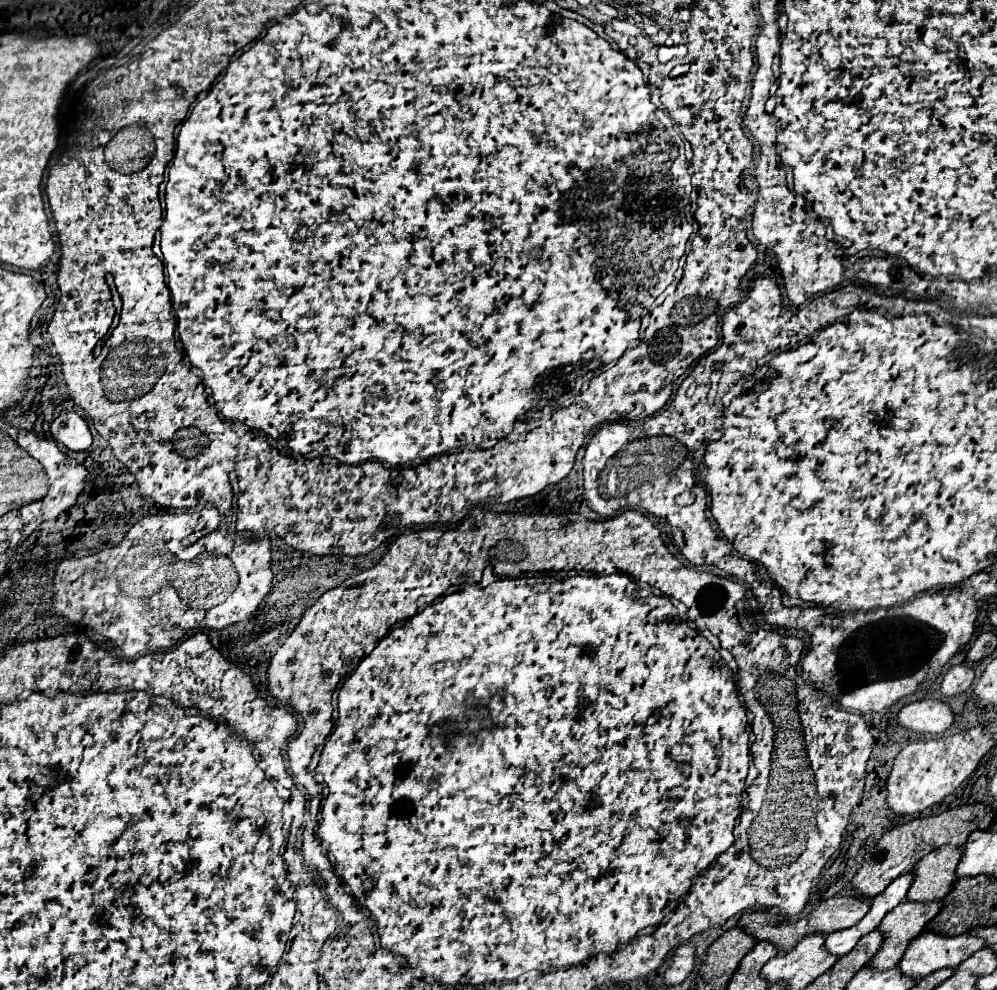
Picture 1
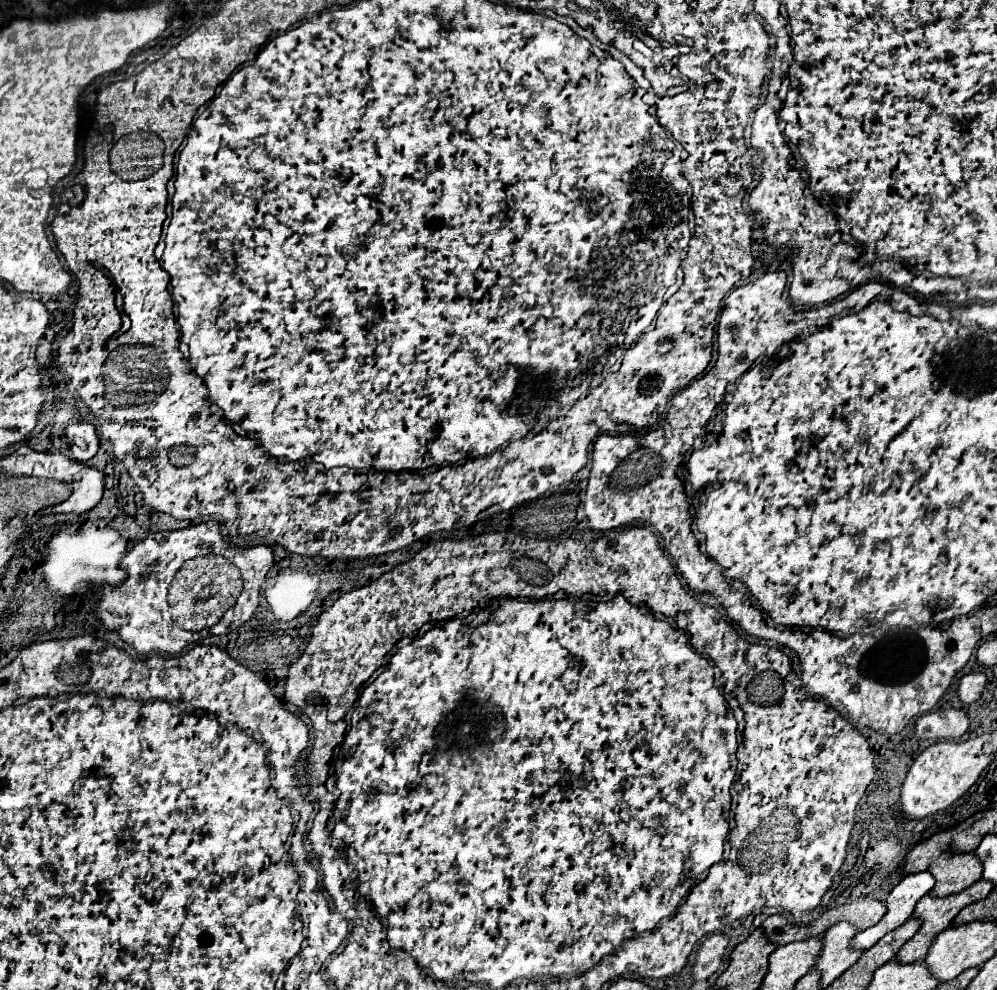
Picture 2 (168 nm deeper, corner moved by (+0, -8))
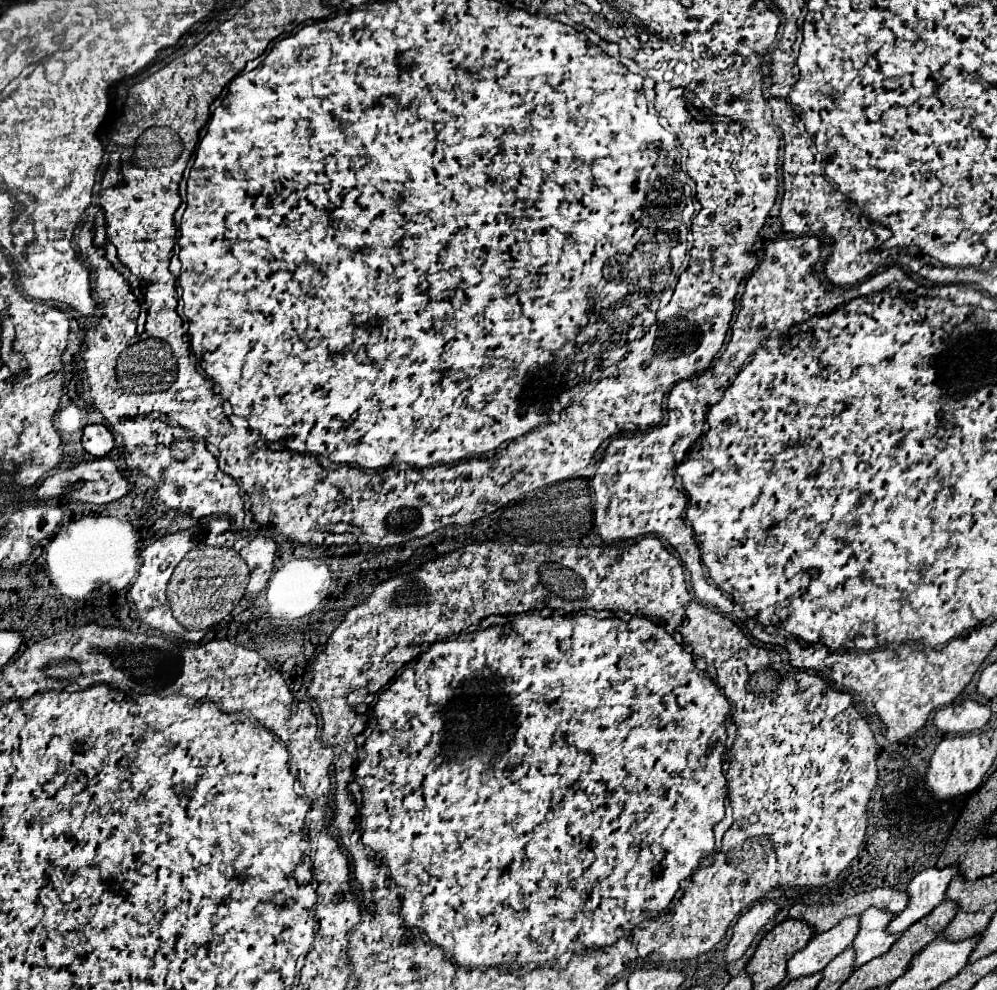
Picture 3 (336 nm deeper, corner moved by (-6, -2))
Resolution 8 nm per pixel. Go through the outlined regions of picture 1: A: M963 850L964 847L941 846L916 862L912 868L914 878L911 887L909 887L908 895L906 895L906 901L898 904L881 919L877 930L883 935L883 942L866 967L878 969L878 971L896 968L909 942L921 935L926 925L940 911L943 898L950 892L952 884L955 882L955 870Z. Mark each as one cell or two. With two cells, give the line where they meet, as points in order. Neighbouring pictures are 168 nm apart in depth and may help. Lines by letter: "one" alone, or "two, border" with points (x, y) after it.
A: two, border (906, 901), (924, 901), (941, 901)

